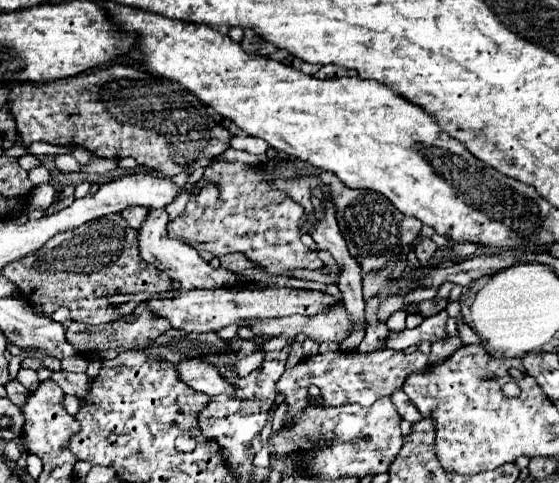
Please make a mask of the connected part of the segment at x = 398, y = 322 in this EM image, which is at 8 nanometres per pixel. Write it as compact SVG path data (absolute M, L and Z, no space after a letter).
M393 312L393 316L389 316L389 320L387 320L387 328L389 330L405 330L405 318L407 318L407 314L405 312Z

